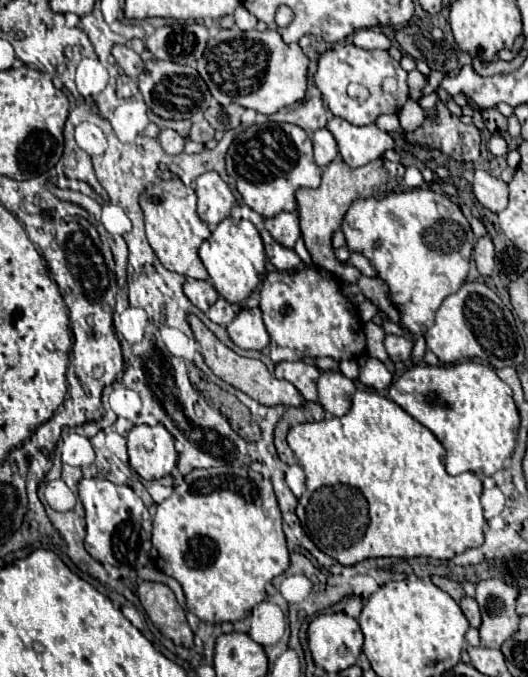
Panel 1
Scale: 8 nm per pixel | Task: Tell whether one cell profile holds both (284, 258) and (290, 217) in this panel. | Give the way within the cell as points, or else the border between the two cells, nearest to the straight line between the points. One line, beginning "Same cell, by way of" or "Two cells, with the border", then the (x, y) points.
Two cells, with the border (261, 224), (264, 225), (279, 244), (283, 244), (287, 248), (294, 248)

